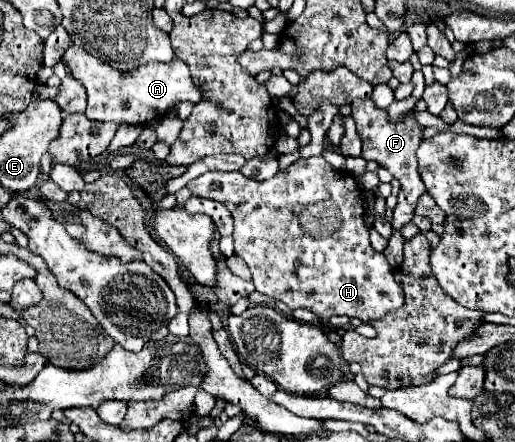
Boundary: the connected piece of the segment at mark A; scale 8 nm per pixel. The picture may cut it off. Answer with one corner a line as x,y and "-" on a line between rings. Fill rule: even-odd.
70,46
64,54
64,60
70,68
72,78
76,78
88,94
88,108
86,114
92,120
100,122
128,122
128,124
152,124
160,120
160,114
166,114
170,108
174,108
180,100
198,102
200,92
194,86
188,66
180,60
172,60
170,64
158,64
148,62
138,68
132,68
124,76
112,68
108,62
102,62
100,58
88,54
80,46

